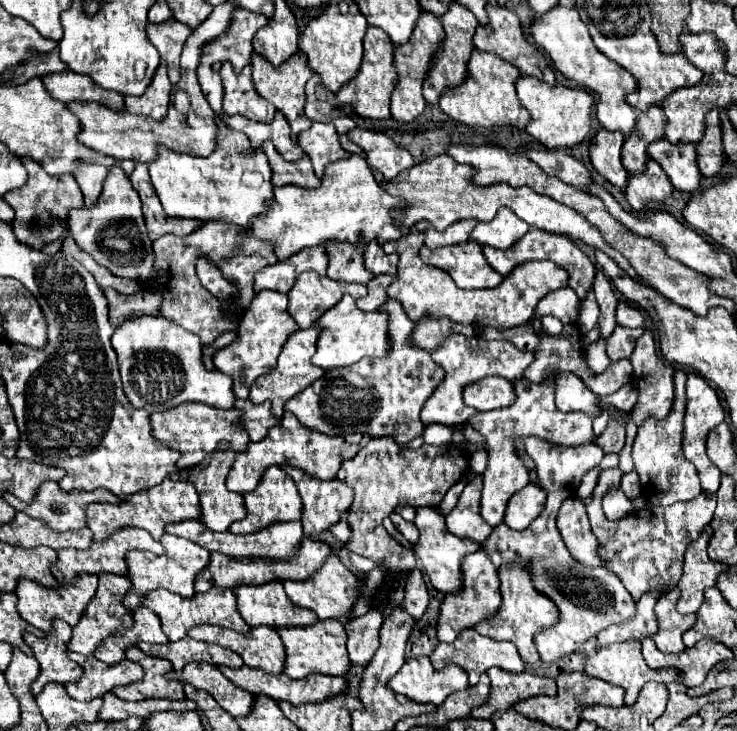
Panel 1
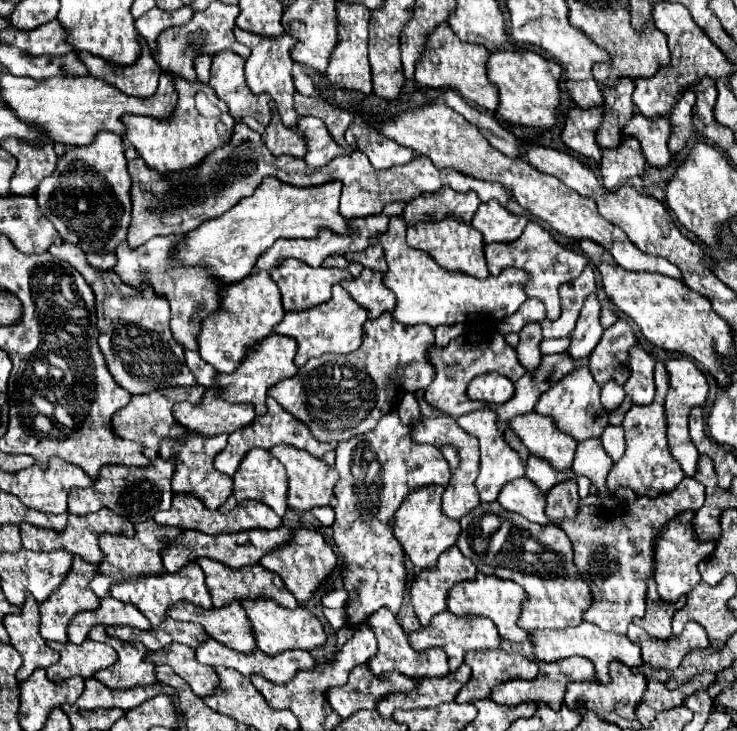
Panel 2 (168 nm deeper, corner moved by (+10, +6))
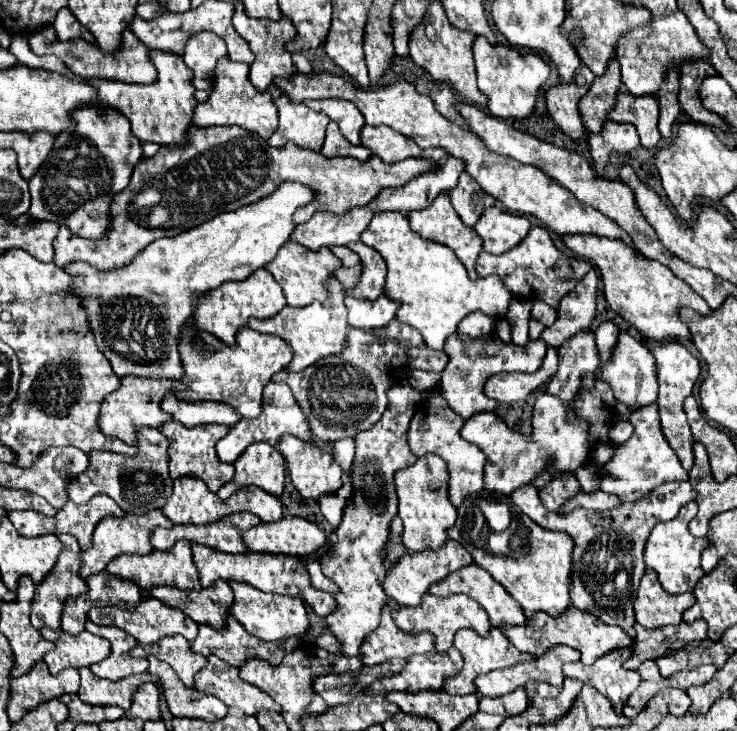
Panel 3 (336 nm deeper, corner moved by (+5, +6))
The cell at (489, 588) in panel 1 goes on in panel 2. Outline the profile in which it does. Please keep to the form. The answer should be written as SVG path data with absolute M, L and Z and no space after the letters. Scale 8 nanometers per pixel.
M450 546L446 552L442 552L442 556L438 556L438 562L434 564L434 568L418 570L414 580L412 580L412 584L410 584L410 596L412 596L412 606L414 606L414 612L416 612L418 620L420 620L420 624L428 626L432 616L436 616L436 614L446 610L448 590L454 584L458 584L462 580L472 580L474 576L476 576L476 566L456 546Z

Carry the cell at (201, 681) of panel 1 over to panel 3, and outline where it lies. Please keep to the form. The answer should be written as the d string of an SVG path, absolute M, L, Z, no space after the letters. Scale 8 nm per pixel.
M169 636L167 640L159 640L159 644L153 646L137 646L131 650L135 658L149 658L155 656L163 662L167 662L177 676L187 684L187 688L195 686L195 674L207 666L207 658L193 654L191 644L183 640L183 636Z

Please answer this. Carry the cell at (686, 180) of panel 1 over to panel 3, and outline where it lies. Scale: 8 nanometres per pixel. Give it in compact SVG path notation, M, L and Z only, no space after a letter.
M619 90L619 104L611 110L611 120L633 124L639 132L643 148L655 148L661 140L661 134L659 134L659 128L657 128L657 124L659 124L659 102L653 96L643 96L643 100L639 100L637 96L631 96L629 92Z

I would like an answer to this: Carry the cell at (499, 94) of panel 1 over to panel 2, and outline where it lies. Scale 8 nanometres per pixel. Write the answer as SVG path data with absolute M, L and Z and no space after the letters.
M446 22L438 24L434 28L434 32L426 38L426 52L418 58L416 64L416 74L414 78L430 88L452 88L456 90L466 102L474 102L476 106L494 112L498 106L498 90L496 86L488 80L486 76L486 60L488 60L488 50L478 46L478 44L470 44L470 42L462 42Z

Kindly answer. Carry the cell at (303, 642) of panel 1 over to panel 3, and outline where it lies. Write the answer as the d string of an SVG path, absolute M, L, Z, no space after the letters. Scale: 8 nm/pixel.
M229 584L235 594L235 604L231 606L231 614L241 622L241 626L259 640L285 640L285 638L303 638L309 630L309 618L303 602L293 596L267 594L249 584Z

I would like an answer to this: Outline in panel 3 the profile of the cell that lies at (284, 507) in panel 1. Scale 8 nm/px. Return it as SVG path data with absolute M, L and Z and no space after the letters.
M263 442L251 444L247 452L235 460L235 478L227 482L217 496L225 502L247 486L259 486L261 490L281 498L285 488L285 460L279 450Z

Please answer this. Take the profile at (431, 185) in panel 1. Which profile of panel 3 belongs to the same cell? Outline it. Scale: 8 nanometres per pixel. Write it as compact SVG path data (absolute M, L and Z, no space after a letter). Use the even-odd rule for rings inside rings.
M235 126L191 128L191 144L179 150L181 152L159 148L153 158L139 160L133 170L131 184L119 192L115 204L111 204L111 212L115 212L115 226L111 228L111 236L107 236L107 240L83 240L71 236L71 232L61 226L59 236L55 238L55 264L65 266L67 262L81 260L103 272L123 268L131 264L131 260L153 240L177 236L221 212L231 212L265 198L285 180L305 184L319 194L309 206L295 212L295 224L303 224L315 212L333 212L335 216L341 216L353 208L367 206L383 188L401 188L411 178L441 168L439 162L423 158L383 164L377 156L371 156L367 162L359 162L355 158L325 158L319 152L305 150L295 144L271 148L259 134ZM151 184L159 184L159 188L167 192L167 200L161 200L161 204L151 210L133 210L135 196L145 188L151 188Z

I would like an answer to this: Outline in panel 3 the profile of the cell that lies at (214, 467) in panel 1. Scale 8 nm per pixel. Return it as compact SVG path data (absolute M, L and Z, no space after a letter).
M167 422L161 426L161 432L165 434L165 438L171 444L171 460L169 460L169 472L171 478L177 480L181 476L191 476L191 478L199 478L207 484L207 488L211 492L219 492L219 488L227 482L233 480L233 466L231 464L223 464L217 458L215 452L215 444L229 432L227 426L223 424L205 424L205 426L195 426L195 428L185 428L181 422Z

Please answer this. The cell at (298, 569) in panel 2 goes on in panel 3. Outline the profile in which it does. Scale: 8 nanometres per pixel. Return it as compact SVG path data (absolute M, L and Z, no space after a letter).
M285 516L279 522L263 522L259 524L259 528L247 532L247 544L251 544L253 552L305 558L321 550L327 540L317 524L305 518Z

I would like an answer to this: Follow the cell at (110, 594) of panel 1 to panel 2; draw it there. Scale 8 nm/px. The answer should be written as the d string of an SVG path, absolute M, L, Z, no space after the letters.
M74 556L72 566L70 566L70 574L66 574L66 580L62 580L62 584L58 586L58 592L54 592L50 596L50 600L44 600L40 604L40 612L42 612L42 624L40 624L40 636L44 640L54 640L54 642L66 642L66 628L70 624L70 620L82 612L82 610L96 610L98 608L98 596L94 596L94 592L90 592L88 582L92 580L92 576L98 572L96 564L90 564L86 560L82 560L80 556Z

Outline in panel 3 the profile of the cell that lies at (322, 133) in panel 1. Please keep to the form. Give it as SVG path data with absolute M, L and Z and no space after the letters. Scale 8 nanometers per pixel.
M329 122L327 126L327 136L325 136L325 144L323 144L323 150L321 154L325 158L335 158L335 156L351 156L351 158L357 158L357 160L367 160L367 154L371 154L365 146L353 146L349 144L341 132L339 132L339 126L335 122Z

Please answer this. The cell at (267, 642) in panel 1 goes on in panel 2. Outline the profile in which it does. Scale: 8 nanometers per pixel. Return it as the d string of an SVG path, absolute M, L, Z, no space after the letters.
M182 602L174 604L168 616L174 620L200 624L210 638L222 642L232 650L252 652L256 648L250 622L246 618L244 608L238 602L228 604L226 608L210 608L210 610Z

